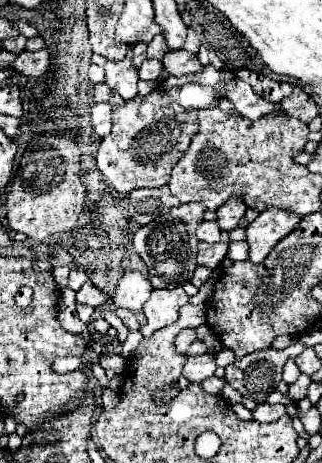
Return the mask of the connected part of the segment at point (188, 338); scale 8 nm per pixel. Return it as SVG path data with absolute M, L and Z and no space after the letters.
M184 329L176 335L176 341L174 341L174 347L176 347L176 353L180 355L186 355L186 349L196 341L196 335L192 329Z

